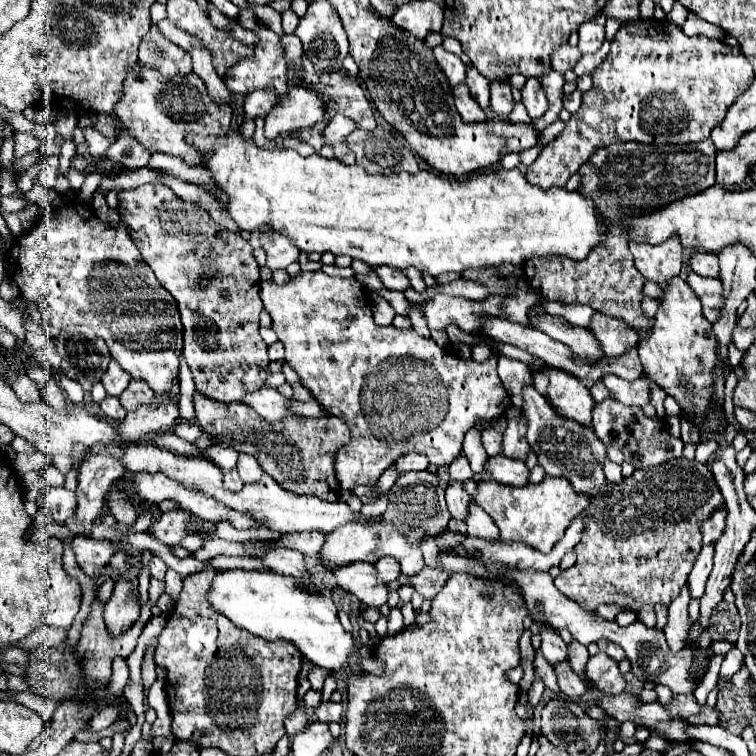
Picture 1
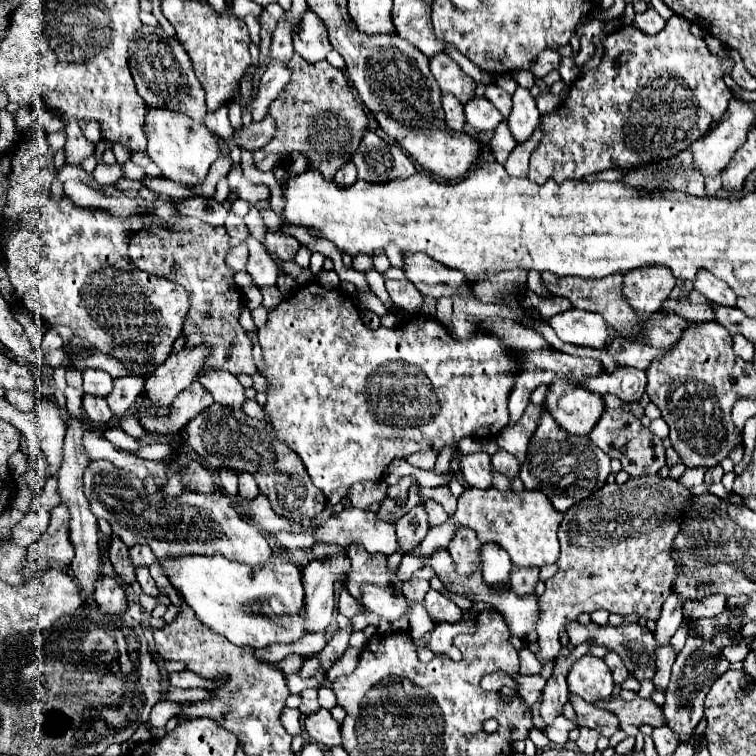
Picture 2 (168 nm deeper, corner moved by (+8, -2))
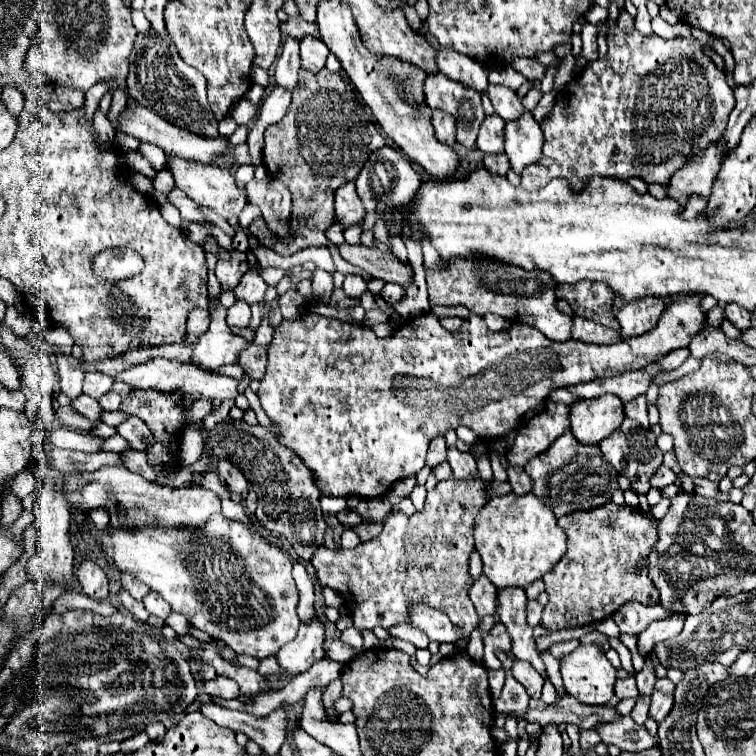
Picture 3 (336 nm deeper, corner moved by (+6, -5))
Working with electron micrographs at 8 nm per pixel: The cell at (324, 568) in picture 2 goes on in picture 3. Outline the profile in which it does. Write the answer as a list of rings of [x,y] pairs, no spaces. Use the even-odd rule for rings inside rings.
[[[317,618],[311,624],[301,624],[297,638],[277,652],[277,662],[283,674],[293,678],[307,672],[311,664],[323,658],[323,642],[325,628]]]

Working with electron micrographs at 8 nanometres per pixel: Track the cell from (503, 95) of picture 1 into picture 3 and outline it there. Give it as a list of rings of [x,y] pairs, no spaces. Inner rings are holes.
[[[489,84],[487,96],[489,96],[489,100],[493,102],[495,114],[499,114],[505,122],[517,120],[517,118],[525,112],[525,108],[523,108],[523,104],[521,104],[517,92],[511,90],[511,88],[507,88],[507,86]]]

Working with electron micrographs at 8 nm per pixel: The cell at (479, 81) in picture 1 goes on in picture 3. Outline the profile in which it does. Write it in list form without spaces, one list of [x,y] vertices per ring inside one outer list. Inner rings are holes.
[[[497,114],[487,116],[481,124],[477,148],[483,154],[501,154],[503,152],[503,138],[505,138],[505,120],[501,120]]]

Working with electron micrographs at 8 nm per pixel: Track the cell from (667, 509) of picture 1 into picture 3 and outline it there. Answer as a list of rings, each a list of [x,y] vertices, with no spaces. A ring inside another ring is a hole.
[[[607,502],[601,508],[587,510],[587,512],[571,512],[559,518],[559,526],[567,534],[567,552],[557,562],[557,566],[543,576],[545,592],[549,594],[549,604],[543,610],[543,626],[547,632],[565,630],[565,628],[577,628],[585,624],[595,624],[597,620],[603,620],[611,614],[615,614],[625,602],[635,600],[643,606],[657,604],[657,590],[647,578],[647,566],[641,570],[641,574],[635,572],[635,566],[639,558],[647,558],[651,552],[651,546],[657,542],[657,520],[647,518],[639,508],[629,506],[617,506],[615,502]]]

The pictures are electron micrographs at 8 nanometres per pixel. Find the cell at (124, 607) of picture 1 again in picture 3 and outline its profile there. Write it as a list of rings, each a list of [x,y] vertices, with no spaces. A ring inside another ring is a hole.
[[[85,560],[79,564],[77,580],[83,588],[83,594],[87,594],[93,600],[105,600],[109,594],[109,584],[105,572],[91,560]]]

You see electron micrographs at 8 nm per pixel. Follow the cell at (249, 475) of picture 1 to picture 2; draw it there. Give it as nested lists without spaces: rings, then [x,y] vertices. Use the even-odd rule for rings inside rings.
[[[239,473],[239,493],[241,497],[255,497],[257,495],[257,485],[251,473]]]

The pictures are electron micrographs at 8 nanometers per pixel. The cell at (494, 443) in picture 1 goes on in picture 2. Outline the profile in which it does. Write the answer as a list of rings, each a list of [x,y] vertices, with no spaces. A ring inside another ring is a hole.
[[[499,449],[497,453],[493,453],[491,461],[493,461],[495,471],[499,471],[499,473],[511,477],[511,479],[519,473],[519,467],[521,467],[521,465],[515,461],[515,457],[511,457],[511,455],[509,455],[507,451],[503,451],[503,449]]]

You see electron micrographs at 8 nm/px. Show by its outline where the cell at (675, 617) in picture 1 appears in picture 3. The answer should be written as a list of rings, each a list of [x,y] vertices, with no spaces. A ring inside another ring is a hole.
[[[661,678],[655,684],[655,690],[651,694],[651,708],[649,708],[649,716],[661,724],[661,720],[665,720],[665,716],[671,712],[673,708],[673,692],[675,692],[675,684],[671,684],[669,678]]]

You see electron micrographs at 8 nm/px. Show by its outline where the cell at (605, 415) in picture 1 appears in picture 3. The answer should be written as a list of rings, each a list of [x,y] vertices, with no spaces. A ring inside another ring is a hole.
[[[625,418],[625,422],[621,424],[619,430],[615,430],[609,438],[605,438],[601,444],[599,444],[603,456],[615,466],[615,470],[619,474],[623,474],[625,478],[629,478],[631,482],[631,488],[637,492],[637,494],[647,494],[649,492],[649,480],[651,476],[657,472],[657,468],[661,466],[663,462],[663,452],[657,448],[655,444],[655,434],[651,430],[647,430],[647,434],[637,428],[637,424],[629,418]]]

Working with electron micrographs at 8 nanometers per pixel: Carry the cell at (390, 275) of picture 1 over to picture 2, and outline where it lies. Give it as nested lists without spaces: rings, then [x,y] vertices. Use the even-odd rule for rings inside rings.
[[[387,279],[385,287],[387,287],[389,295],[391,295],[391,301],[397,307],[403,307],[403,309],[407,309],[411,313],[415,313],[419,309],[421,295],[419,295],[419,291],[409,281],[405,281],[405,279],[403,281],[391,281],[391,279]]]

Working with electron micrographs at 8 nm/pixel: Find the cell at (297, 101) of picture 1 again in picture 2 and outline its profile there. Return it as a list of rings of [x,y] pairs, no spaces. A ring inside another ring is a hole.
[[[267,115],[263,121],[251,123],[249,127],[243,125],[239,133],[235,131],[235,143],[247,151],[257,151],[263,149],[273,135],[275,135],[275,121],[271,115]]]

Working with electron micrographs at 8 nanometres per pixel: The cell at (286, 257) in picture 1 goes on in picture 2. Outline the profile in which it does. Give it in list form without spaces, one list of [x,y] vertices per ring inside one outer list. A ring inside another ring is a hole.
[[[253,235],[247,237],[247,247],[249,247],[247,273],[253,277],[255,285],[257,287],[275,285],[277,277],[279,277],[279,271],[277,271],[277,265],[273,261],[273,257],[269,255],[269,251]]]

